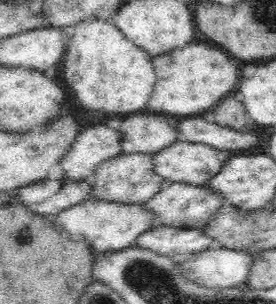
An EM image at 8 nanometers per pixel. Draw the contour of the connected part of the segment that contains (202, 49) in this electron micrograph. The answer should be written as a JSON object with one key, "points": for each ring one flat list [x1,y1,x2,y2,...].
{"points":[[196,39,181,48,173,49,170,52,153,57,153,69,155,69,156,83,147,101,145,111,160,113,178,118,195,117,213,108,221,99,229,96,227,92,233,88,239,74,239,60,233,60,225,50,221,50,211,41,201,42]]}

